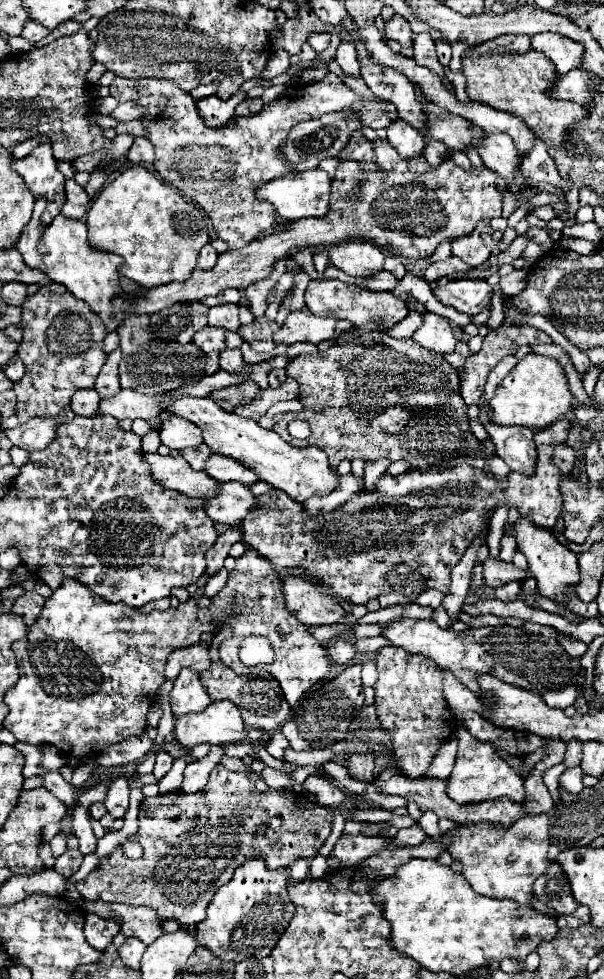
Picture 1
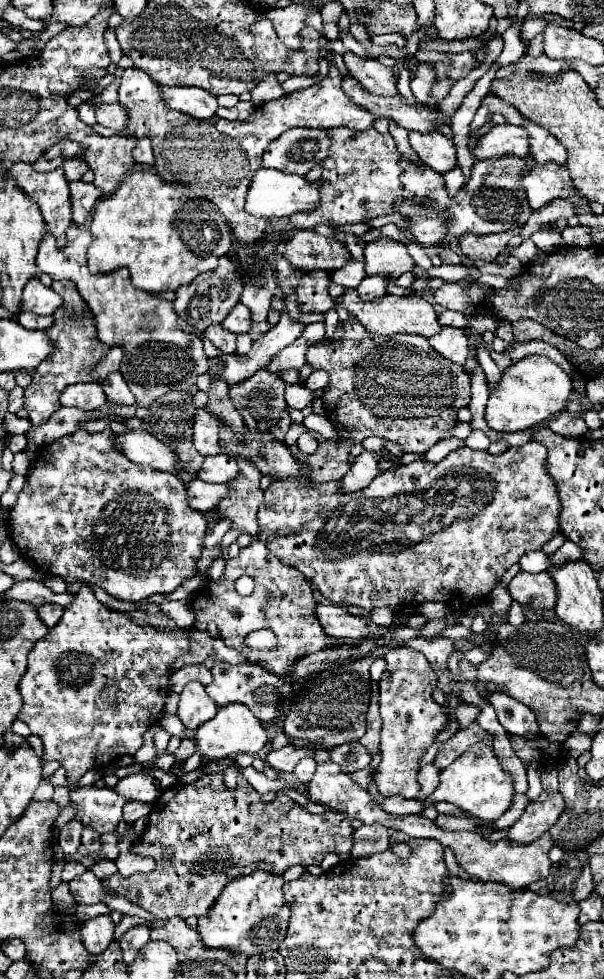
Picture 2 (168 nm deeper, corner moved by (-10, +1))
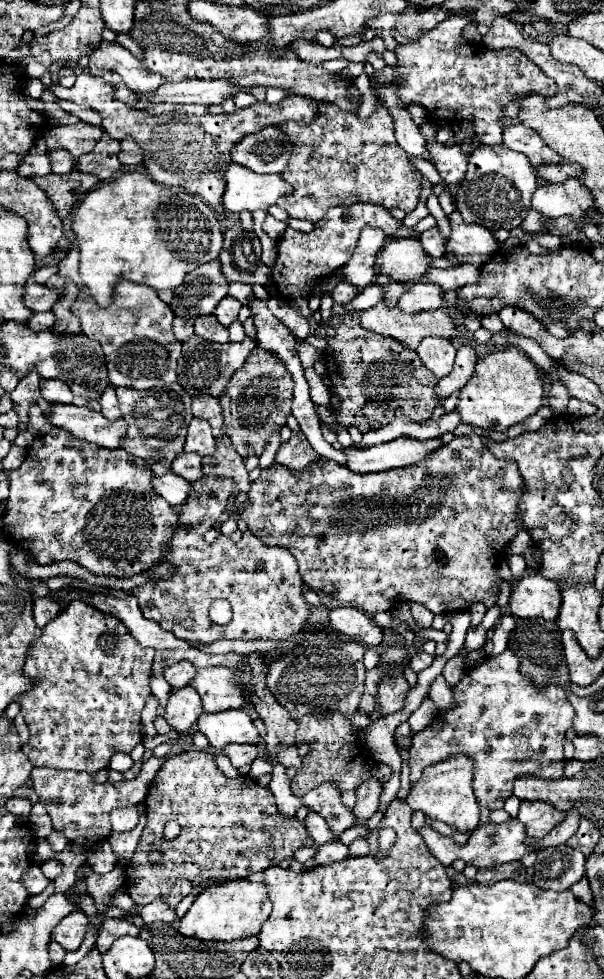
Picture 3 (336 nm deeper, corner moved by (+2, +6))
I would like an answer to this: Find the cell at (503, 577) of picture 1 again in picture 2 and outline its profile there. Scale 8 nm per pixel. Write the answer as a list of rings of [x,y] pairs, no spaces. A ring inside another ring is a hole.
[[[520,571],[508,583],[508,591],[510,591],[512,599],[522,603],[522,605],[536,601],[534,607],[548,609],[548,607],[554,607],[554,603],[556,603],[556,587],[554,587],[554,581],[548,577],[546,571],[534,573],[534,575]]]

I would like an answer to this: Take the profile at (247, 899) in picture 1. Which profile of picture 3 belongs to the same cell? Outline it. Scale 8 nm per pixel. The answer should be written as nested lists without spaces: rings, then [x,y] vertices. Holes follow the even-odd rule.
[[[230,880],[224,886],[206,888],[190,906],[190,910],[180,918],[178,932],[182,936],[198,940],[238,940],[258,934],[262,924],[272,912],[272,902],[268,900],[266,884],[254,884],[248,880]]]

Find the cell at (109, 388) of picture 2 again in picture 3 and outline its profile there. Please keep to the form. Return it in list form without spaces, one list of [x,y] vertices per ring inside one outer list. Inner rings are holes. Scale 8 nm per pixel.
[[[112,386],[102,392],[102,396],[100,396],[100,406],[102,406],[104,418],[108,418],[108,420],[122,418],[120,410],[118,410],[118,398],[116,398],[116,392],[114,392]]]

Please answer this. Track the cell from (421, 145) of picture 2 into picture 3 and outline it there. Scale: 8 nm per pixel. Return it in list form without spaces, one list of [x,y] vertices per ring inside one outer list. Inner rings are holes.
[[[434,140],[434,142],[428,142],[428,150],[430,150],[432,164],[436,164],[446,184],[456,184],[464,180],[468,154],[464,154],[460,146],[444,146]]]

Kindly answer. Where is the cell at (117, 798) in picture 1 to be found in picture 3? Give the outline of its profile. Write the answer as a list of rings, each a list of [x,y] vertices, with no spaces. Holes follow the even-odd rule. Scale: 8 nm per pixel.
[[[122,808],[122,810],[114,810],[112,812],[112,830],[114,832],[128,832],[136,826],[138,822],[138,808]]]

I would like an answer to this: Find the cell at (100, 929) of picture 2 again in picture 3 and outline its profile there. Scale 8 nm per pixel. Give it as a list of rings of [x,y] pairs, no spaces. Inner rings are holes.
[[[74,910],[66,918],[62,918],[60,924],[52,930],[52,940],[58,942],[66,952],[74,952],[82,944],[86,926],[88,926],[86,914],[82,910]]]

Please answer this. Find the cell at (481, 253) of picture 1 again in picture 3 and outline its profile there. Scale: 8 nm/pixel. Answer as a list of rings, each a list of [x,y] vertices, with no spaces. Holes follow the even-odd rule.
[[[454,210],[448,220],[452,234],[446,244],[446,258],[452,264],[482,266],[484,260],[490,260],[496,254],[498,244],[488,228],[480,228],[480,224],[466,224],[458,210]]]

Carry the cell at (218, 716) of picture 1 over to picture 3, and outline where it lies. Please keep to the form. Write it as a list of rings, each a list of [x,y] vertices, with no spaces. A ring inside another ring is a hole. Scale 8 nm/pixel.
[[[224,710],[216,714],[202,714],[198,718],[202,730],[214,750],[226,744],[258,744],[260,734],[244,710]]]

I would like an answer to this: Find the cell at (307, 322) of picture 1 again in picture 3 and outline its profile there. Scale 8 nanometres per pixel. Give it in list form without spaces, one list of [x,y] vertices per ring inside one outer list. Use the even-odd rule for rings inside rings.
[[[194,334],[194,336],[190,336],[188,340],[182,342],[182,356],[180,356],[180,364],[178,364],[178,380],[176,382],[190,396],[210,394],[214,398],[220,398],[224,394],[224,388],[226,388],[228,380],[246,362],[246,358],[250,356],[254,346],[256,346],[256,342],[250,340],[250,338],[246,338],[242,342],[216,344],[216,342],[208,342],[208,340]]]

